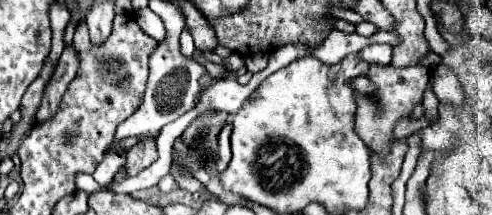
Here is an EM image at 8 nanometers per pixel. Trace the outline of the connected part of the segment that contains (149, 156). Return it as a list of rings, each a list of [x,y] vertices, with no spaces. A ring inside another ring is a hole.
[[[146,140],[142,144],[136,144],[134,148],[130,148],[126,152],[126,156],[128,156],[128,162],[126,162],[124,170],[126,170],[128,176],[136,176],[138,172],[148,168],[158,158],[156,142],[154,140]]]

